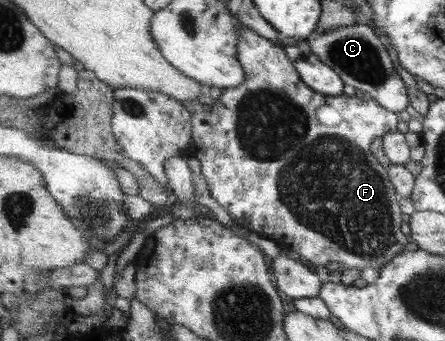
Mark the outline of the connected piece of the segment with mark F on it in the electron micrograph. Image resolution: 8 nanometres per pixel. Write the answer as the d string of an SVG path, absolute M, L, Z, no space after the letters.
M248 26L242 27L240 58L245 65L248 79L240 87L230 88L216 100L211 106L198 109L193 115L193 144L196 148L196 158L199 159L204 177L210 187L212 197L216 199L228 213L230 213L235 223L244 229L250 229L252 232L260 233L268 239L276 241L282 249L294 251L300 254L301 259L311 264L314 268L338 261L345 269L366 269L366 267L375 267L382 271L392 260L396 260L404 252L404 247L412 239L404 233L402 225L404 221L404 211L402 211L401 196L397 192L397 187L391 181L389 169L386 169L378 157L372 151L372 143L376 137L386 138L388 134L398 132L400 125L400 114L389 111L377 99L358 96L329 96L324 93L318 93L318 90L312 89L303 79L298 71L295 62L288 57L286 48L272 41L270 38L262 36L254 29Z

